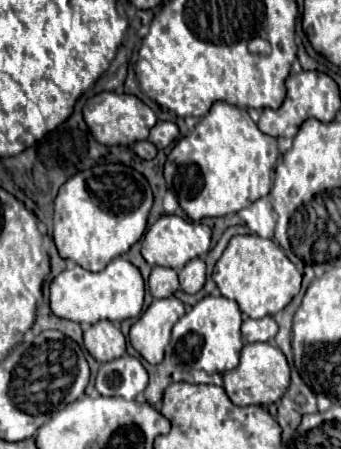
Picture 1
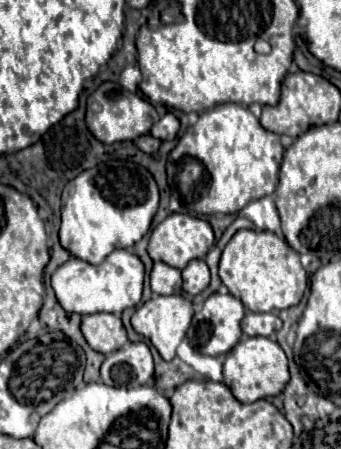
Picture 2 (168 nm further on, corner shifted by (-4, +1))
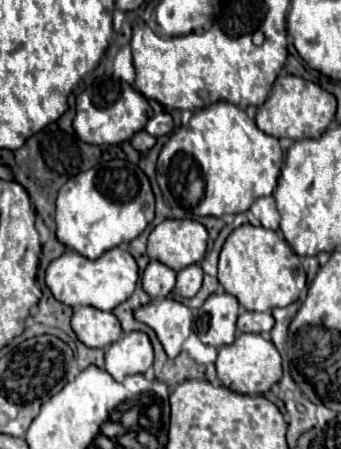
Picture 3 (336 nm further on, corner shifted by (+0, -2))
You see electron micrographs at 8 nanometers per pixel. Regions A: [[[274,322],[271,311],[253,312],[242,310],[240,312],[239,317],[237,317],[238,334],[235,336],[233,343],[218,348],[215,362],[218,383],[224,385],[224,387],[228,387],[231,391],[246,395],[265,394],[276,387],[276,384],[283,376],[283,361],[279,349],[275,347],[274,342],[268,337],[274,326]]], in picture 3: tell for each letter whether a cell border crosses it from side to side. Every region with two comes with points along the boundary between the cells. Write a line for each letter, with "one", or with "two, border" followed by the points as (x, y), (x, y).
A: two, border (238, 333), (262, 333), (267, 336)

